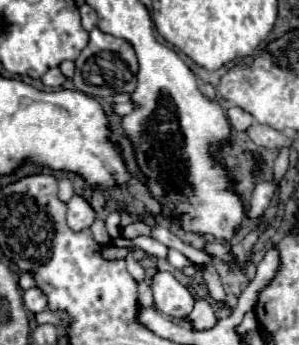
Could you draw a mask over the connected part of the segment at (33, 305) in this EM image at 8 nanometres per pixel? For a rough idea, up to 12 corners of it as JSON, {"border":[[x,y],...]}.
{"border":[[38,287],[24,291],[24,305],[32,313],[46,311],[46,295]]}

